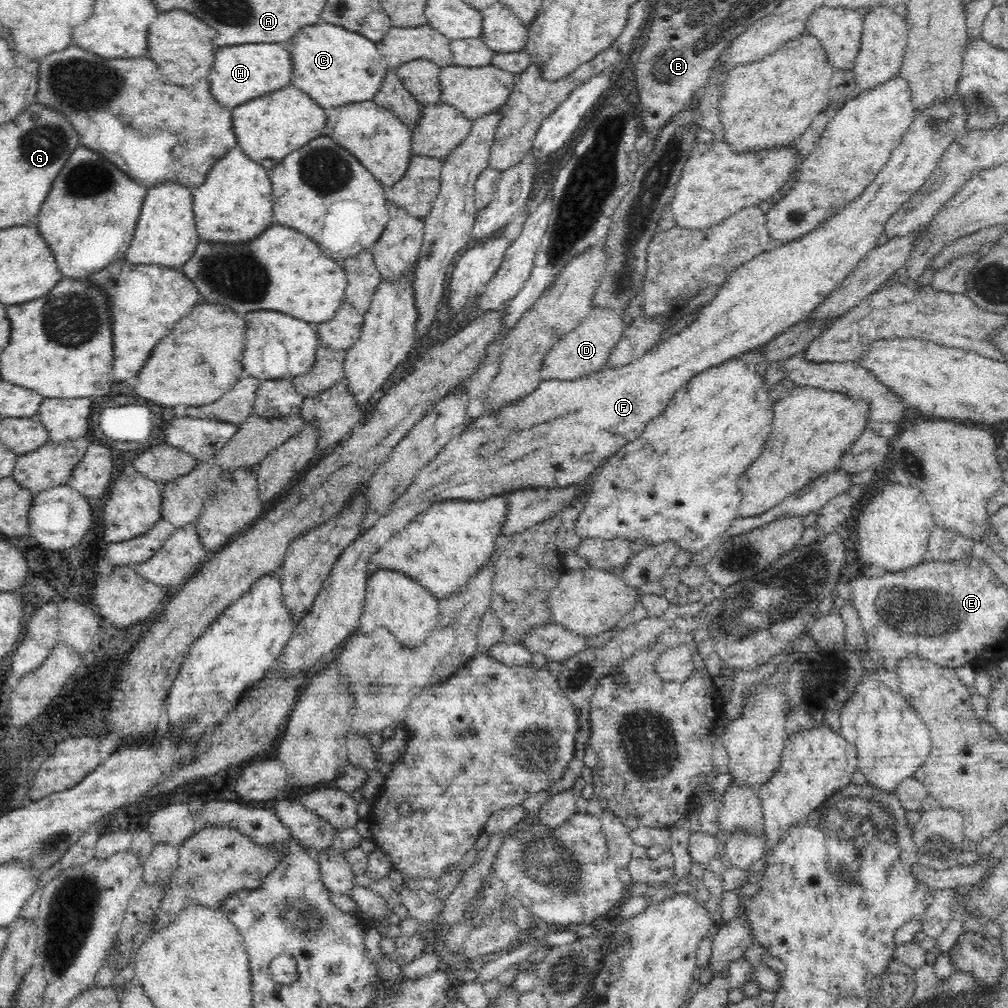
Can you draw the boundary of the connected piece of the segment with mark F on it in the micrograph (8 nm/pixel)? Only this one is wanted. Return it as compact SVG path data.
M957 96L948 103L937 103L918 111L915 120L903 137L904 142L900 144L900 148L892 152L888 162L884 164L884 170L870 182L868 190L864 190L864 196L848 204L844 212L830 218L824 225L818 226L816 230L802 238L794 242L778 244L772 250L762 252L756 258L741 264L732 271L713 300L699 312L697 320L681 332L670 335L665 341L652 347L645 356L627 365L616 368L606 367L576 380L554 380L553 378L542 380L532 394L512 404L506 404L496 412L486 412L465 426L464 432L457 439L447 442L446 446L434 456L434 460L430 460L424 468L418 470L414 482L400 498L396 498L388 506L386 514L379 518L372 528L359 533L354 538L354 542L342 552L331 574L326 578L323 590L320 590L314 605L303 620L295 626L291 640L284 646L282 654L276 658L271 670L286 675L306 671L324 654L332 655L338 644L342 644L348 636L351 637L359 631L359 621L365 605L369 580L368 563L371 562L372 554L380 550L396 534L396 531L404 528L420 512L426 512L434 502L480 501L520 489L532 487L551 489L580 484L594 477L598 468L610 456L620 452L628 442L636 440L646 430L648 422L658 418L666 410L674 394L688 384L694 376L743 353L754 351L768 344L772 338L776 338L776 335L804 321L820 302L824 302L832 294L832 290L836 289L838 284L842 284L844 278L850 274L850 270L855 268L870 250L877 247L876 242L882 236L888 220L904 202L908 202L908 198L914 192L922 188L928 176L936 170L950 142L955 141L957 132L966 127L968 116L970 113L966 111L964 101Z

